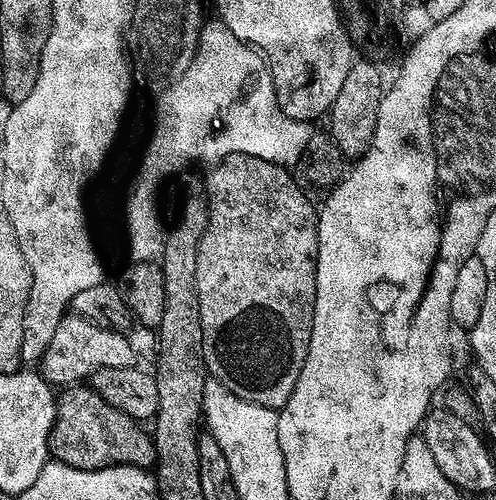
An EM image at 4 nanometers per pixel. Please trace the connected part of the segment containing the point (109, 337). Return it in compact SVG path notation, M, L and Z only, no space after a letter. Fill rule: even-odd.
M67 314L56 326L56 334L52 334L52 342L48 342L44 350L40 371L51 386L78 386L102 370L132 368L135 364L136 357L127 337L111 328L101 328L98 324L83 320L81 316Z

